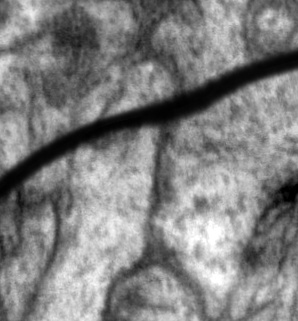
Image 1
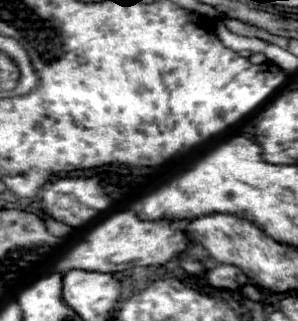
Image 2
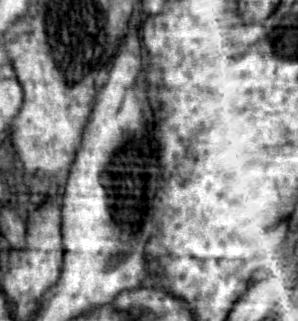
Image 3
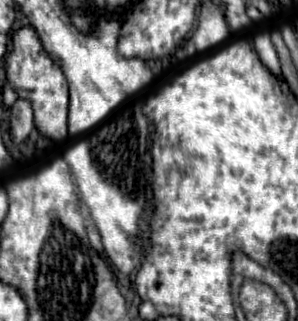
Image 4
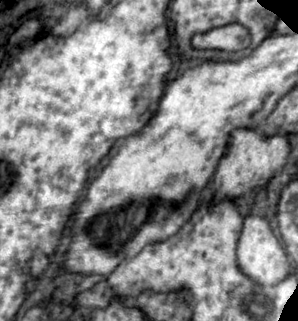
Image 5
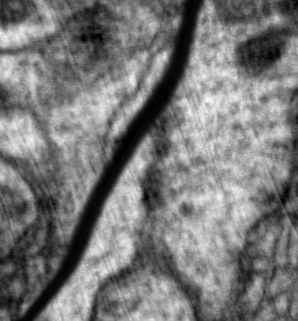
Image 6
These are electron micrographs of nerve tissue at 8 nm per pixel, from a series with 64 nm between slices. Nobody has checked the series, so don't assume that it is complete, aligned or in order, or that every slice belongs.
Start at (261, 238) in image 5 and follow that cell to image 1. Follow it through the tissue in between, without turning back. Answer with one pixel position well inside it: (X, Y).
(7, 143)

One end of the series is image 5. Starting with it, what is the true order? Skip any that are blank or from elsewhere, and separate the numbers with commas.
5, 6, 1, 2, 4, 3

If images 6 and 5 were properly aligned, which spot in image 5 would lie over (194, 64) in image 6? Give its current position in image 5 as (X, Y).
(48, 202)

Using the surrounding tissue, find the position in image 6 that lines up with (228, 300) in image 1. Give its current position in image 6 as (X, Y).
(221, 305)

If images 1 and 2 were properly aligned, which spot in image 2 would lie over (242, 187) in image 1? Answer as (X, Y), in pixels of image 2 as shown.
(205, 72)

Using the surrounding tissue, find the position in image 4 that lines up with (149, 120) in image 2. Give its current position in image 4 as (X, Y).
(207, 155)

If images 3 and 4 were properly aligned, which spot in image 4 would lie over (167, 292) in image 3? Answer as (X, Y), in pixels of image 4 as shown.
(169, 55)

